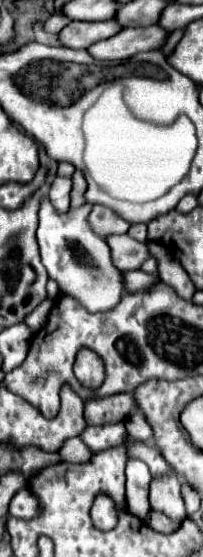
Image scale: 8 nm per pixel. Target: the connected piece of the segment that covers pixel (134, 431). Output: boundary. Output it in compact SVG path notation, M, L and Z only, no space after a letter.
M135 409L129 419L125 421L125 427L129 431L129 435L137 441L151 441L151 427L147 425L143 413L139 409Z

